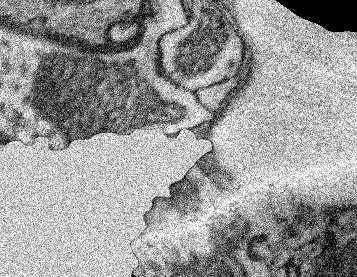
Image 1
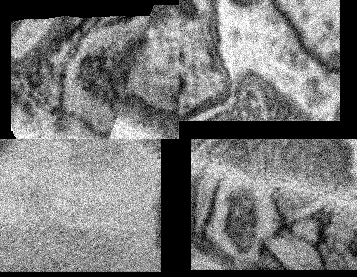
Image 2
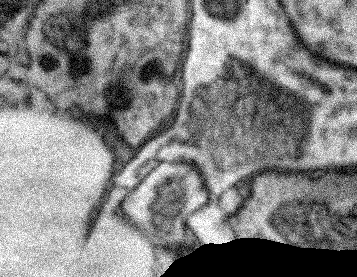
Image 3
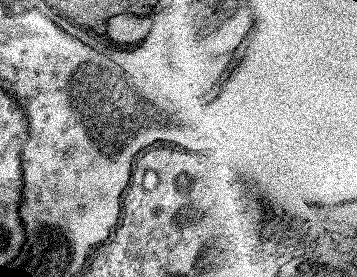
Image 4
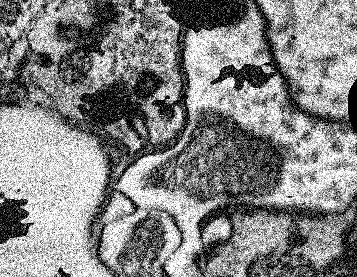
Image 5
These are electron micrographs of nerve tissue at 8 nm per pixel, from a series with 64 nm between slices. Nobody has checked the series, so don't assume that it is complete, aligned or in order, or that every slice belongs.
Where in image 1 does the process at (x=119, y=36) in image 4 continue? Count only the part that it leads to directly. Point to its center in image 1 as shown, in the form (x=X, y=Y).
(x=119, y=32)

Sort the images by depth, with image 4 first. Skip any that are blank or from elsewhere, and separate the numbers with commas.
4, 5, 1, 3, 2

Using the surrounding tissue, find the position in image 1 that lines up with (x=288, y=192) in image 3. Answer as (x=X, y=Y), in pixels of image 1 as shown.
(x=72, y=15)

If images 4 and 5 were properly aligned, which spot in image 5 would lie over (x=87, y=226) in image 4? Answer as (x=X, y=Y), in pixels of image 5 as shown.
(x=206, y=36)

